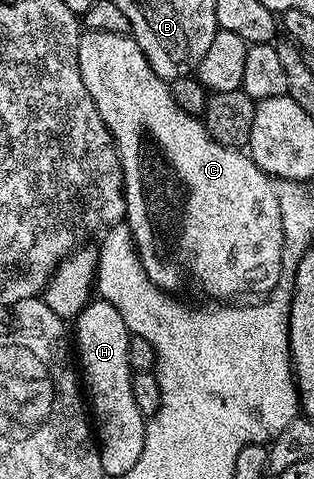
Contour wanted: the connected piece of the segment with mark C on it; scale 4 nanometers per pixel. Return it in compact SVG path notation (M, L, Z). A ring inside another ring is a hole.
M83 30L77 44L77 64L81 68L81 80L85 80L85 88L89 88L89 96L93 96L93 104L97 104L97 112L101 112L101 120L109 128L109 132L115 141L115 147L119 153L119 163L123 169L123 195L127 205L127 217L125 224L130 228L135 241L135 250L139 253L141 264L153 280L162 290L175 292L175 289L183 282L183 273L188 270L193 281L199 285L203 294L208 294L211 300L239 300L242 294L267 294L279 282L285 267L285 231L283 219L285 209L279 203L279 194L275 191L276 183L256 164L243 150L230 150L227 146L217 144L209 136L207 127L196 115L185 112L173 100L168 79L157 76L141 48L130 34L118 34L117 32L93 32Z

